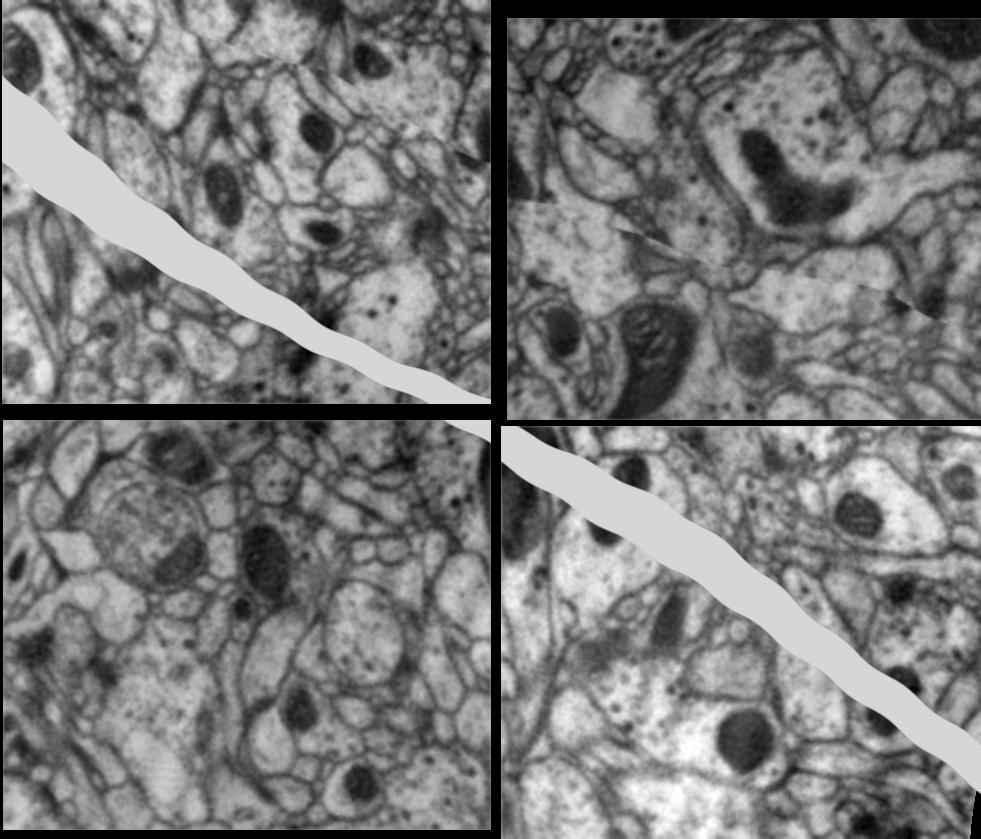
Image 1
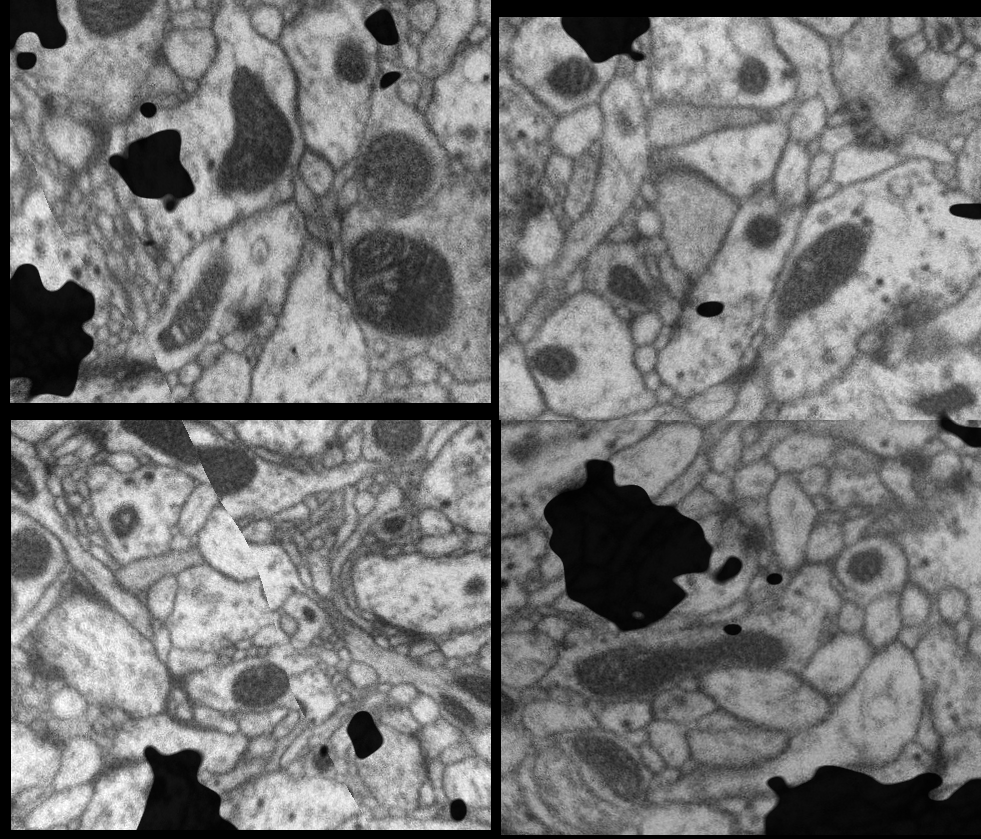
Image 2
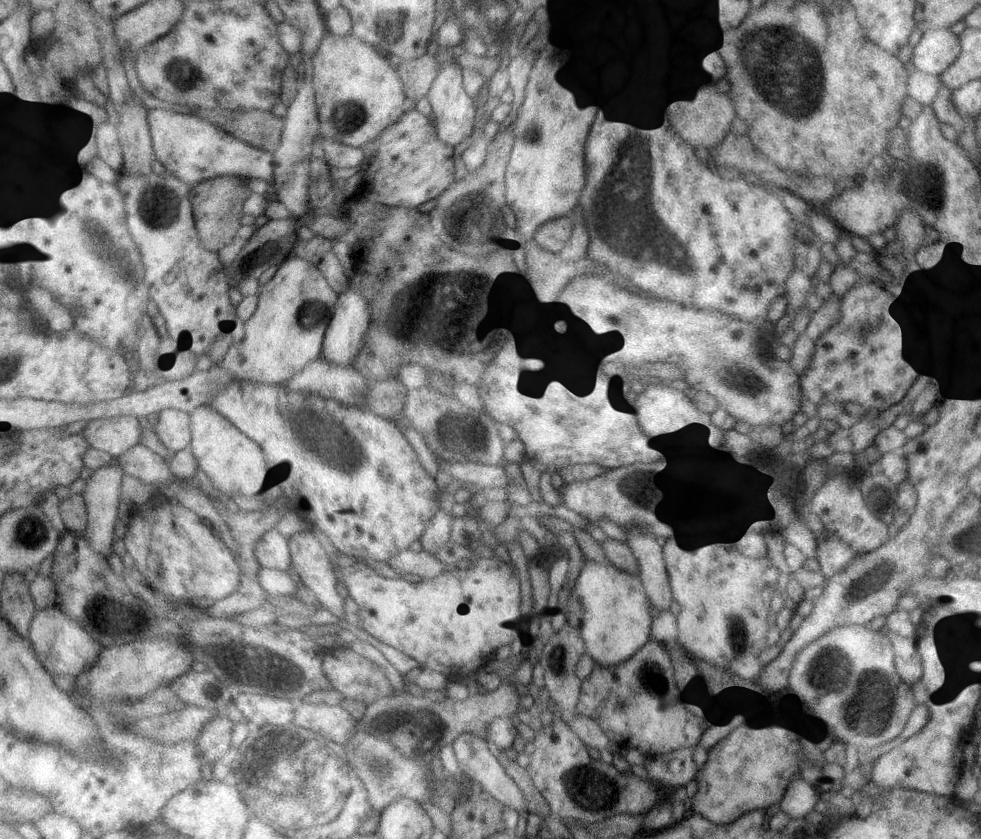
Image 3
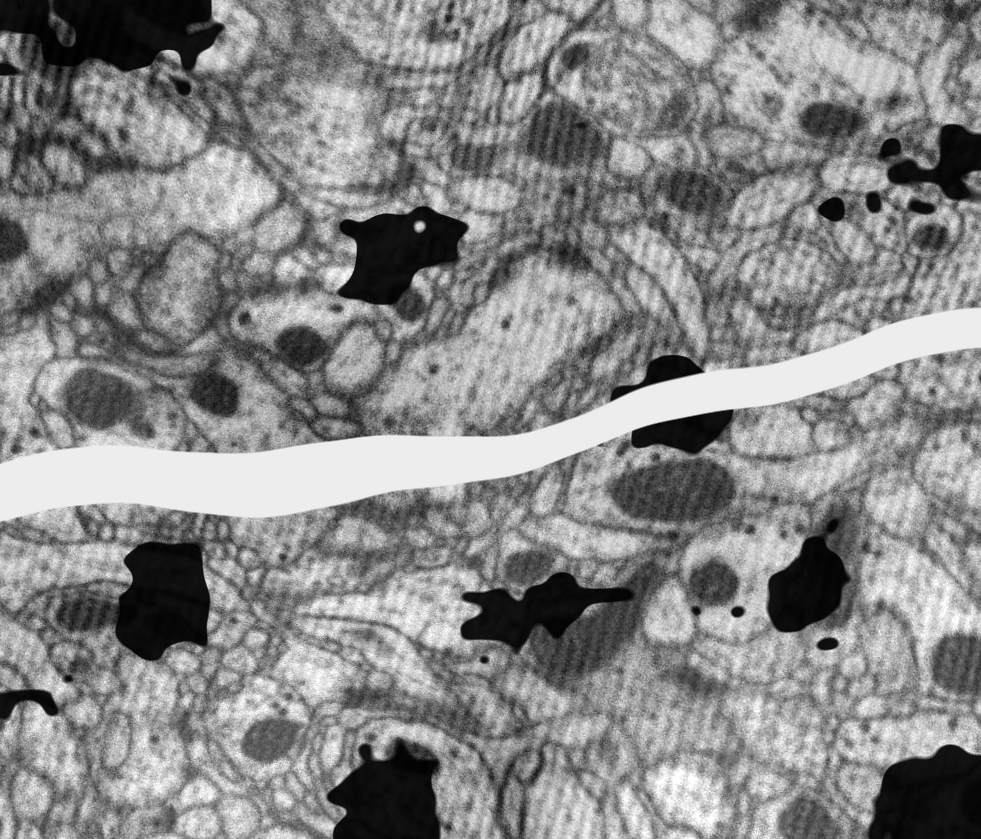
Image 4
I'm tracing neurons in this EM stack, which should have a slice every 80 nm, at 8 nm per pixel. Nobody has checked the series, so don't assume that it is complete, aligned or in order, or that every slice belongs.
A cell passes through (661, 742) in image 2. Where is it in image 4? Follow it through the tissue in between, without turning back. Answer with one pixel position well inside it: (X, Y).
(709, 107)

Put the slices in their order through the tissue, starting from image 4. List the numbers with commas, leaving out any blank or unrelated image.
4, 1, 3, 2

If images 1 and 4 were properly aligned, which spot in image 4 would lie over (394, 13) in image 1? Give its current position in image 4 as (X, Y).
(178, 437)

